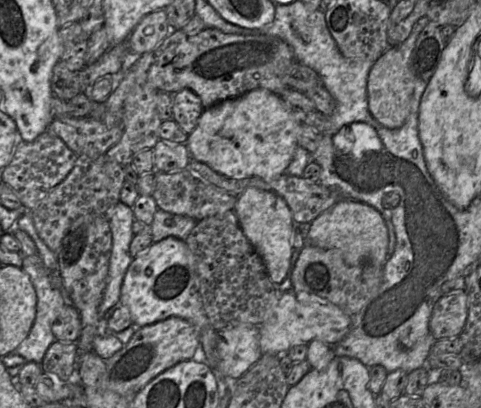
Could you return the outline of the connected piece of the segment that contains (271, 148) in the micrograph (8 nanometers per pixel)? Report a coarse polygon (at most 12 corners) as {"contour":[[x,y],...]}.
{"contour":[[257,88],[205,108],[191,158],[234,179],[285,174],[301,123]]}

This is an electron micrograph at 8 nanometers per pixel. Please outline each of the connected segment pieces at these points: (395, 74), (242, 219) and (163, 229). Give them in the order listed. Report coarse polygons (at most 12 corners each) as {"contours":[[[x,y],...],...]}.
{"contours":[[[388,47],[367,80],[368,108],[383,127],[405,123],[415,76]],[[249,187],[234,212],[269,278],[286,278],[293,218],[285,200]],[[158,208],[151,224],[152,241],[184,241],[197,221]]]}

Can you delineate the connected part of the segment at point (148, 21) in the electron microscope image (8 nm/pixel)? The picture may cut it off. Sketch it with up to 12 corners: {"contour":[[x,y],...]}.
{"contour":[[165,10],[148,13],[127,39],[131,52],[153,50],[171,32]]}

